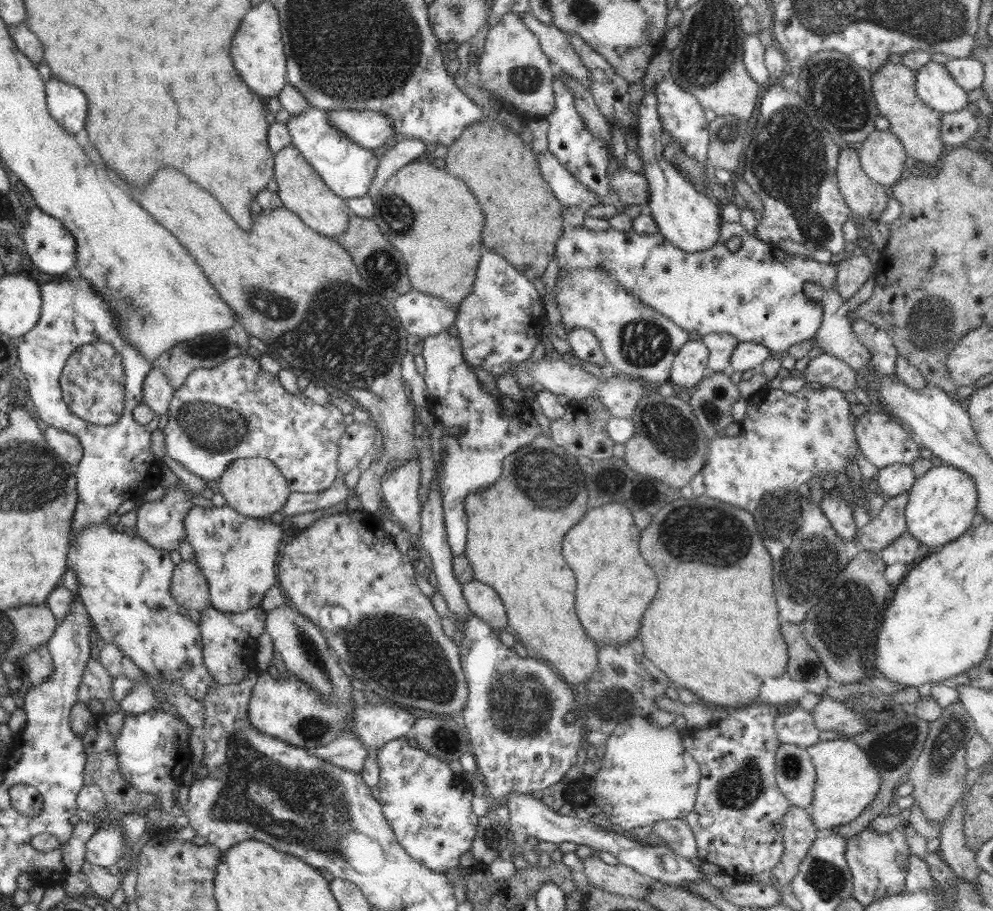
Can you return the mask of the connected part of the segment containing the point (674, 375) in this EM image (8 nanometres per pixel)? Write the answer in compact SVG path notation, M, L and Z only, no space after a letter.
M690 338L674 357L669 380L678 387L695 387L708 374L708 361L709 350L705 343Z

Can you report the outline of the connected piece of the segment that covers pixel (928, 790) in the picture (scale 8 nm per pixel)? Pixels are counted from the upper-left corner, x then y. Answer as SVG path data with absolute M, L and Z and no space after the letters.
M959 701L945 706L940 716L929 723L930 730L924 750L905 779L913 784L911 795L915 800L914 805L918 805L925 817L940 828L954 803L969 792L969 789L965 788L965 778L969 771L965 758L966 747L970 738L977 733L977 728L974 719Z

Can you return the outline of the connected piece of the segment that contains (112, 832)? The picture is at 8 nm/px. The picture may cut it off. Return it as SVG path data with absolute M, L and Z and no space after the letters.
M112 823L98 829L86 843L85 860L107 868L116 864L125 850L125 838L120 825Z

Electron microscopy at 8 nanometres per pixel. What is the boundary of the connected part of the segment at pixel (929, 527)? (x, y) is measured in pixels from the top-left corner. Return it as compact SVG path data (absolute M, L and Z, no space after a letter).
M934 465L924 476L915 477L909 490L905 508L907 533L921 544L926 544L930 551L938 550L956 540L971 527L977 514L977 504L976 485L968 474L953 466Z

